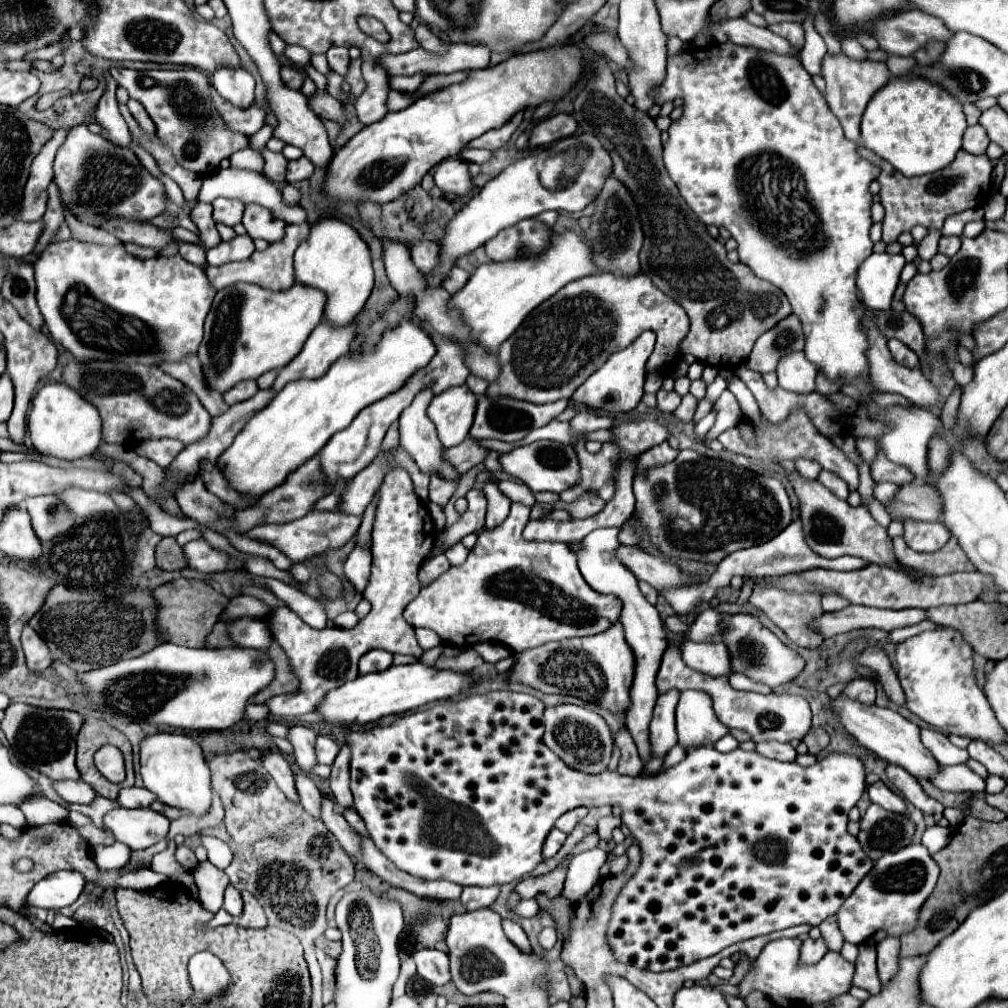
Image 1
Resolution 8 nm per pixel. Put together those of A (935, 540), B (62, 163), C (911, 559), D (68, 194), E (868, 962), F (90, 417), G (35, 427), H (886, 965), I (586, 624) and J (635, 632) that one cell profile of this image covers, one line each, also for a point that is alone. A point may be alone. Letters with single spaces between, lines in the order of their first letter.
A
B D
C
E
F G
H
I
J

